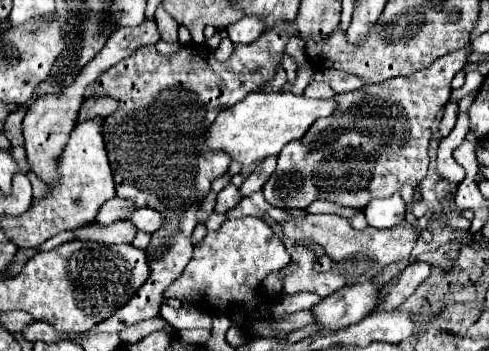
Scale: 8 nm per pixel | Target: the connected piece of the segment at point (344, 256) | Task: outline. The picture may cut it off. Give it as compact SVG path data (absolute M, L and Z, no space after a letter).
M306 215L302 219L284 221L286 237L294 239L296 243L318 243L326 249L326 253L334 259L334 267L328 273L318 273L314 293L320 297L328 297L334 291L342 289L344 285L356 285L360 281L368 281L378 275L386 265L410 257L410 251L416 245L418 231L410 221L402 221L392 229L372 229L366 227L364 231L354 231L344 217L338 215Z

